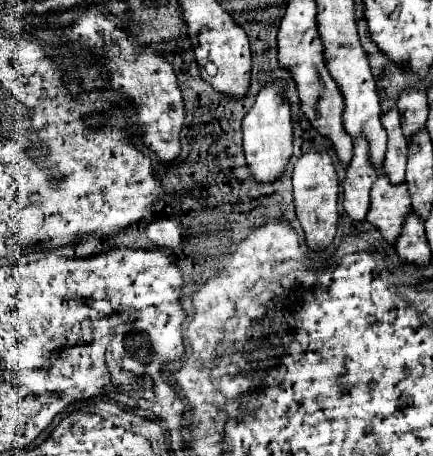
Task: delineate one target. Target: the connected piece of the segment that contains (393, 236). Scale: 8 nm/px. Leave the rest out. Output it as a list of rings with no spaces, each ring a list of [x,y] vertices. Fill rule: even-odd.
[[[378,167],[378,179],[370,189],[370,209],[366,219],[376,229],[380,229],[390,245],[394,245],[400,235],[406,211],[410,211],[410,195],[406,183],[392,183],[384,169]]]

